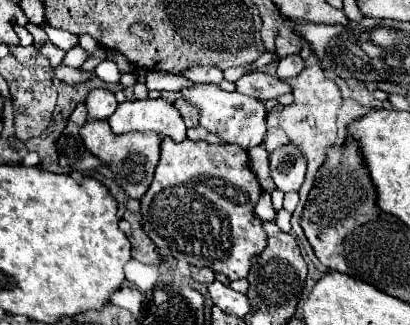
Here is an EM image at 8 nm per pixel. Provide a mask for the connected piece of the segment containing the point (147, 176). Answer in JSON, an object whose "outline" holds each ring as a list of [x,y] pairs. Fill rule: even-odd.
{"outline":[[[88,121],[80,129],[80,137],[92,155],[102,159],[112,171],[116,171],[116,181],[126,191],[126,195],[134,197],[134,199],[142,199],[142,195],[146,193],[146,189],[152,183],[154,169],[158,165],[162,139],[156,133],[136,133],[136,131],[116,135],[110,129],[108,121]]]}

